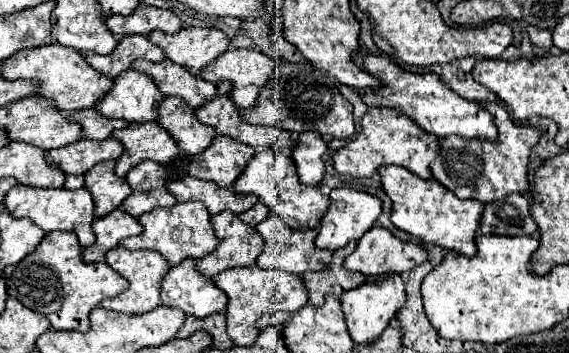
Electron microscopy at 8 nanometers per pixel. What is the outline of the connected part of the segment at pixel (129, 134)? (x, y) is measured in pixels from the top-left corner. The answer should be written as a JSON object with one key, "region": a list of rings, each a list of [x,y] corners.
{"region":[[[157,122],[129,124],[123,130],[115,130],[113,138],[125,146],[123,156],[117,160],[115,174],[127,176],[127,170],[143,160],[155,160],[159,164],[169,164],[177,154],[179,146]]]}

